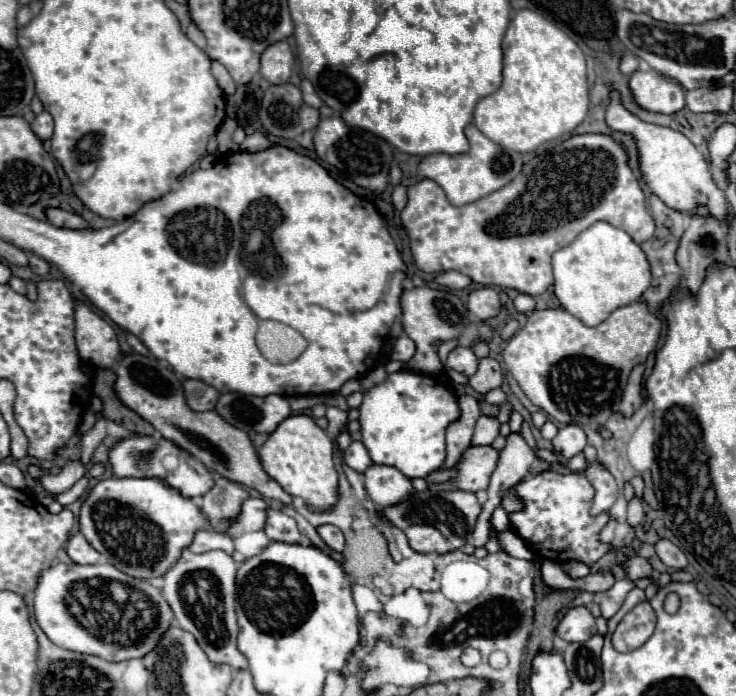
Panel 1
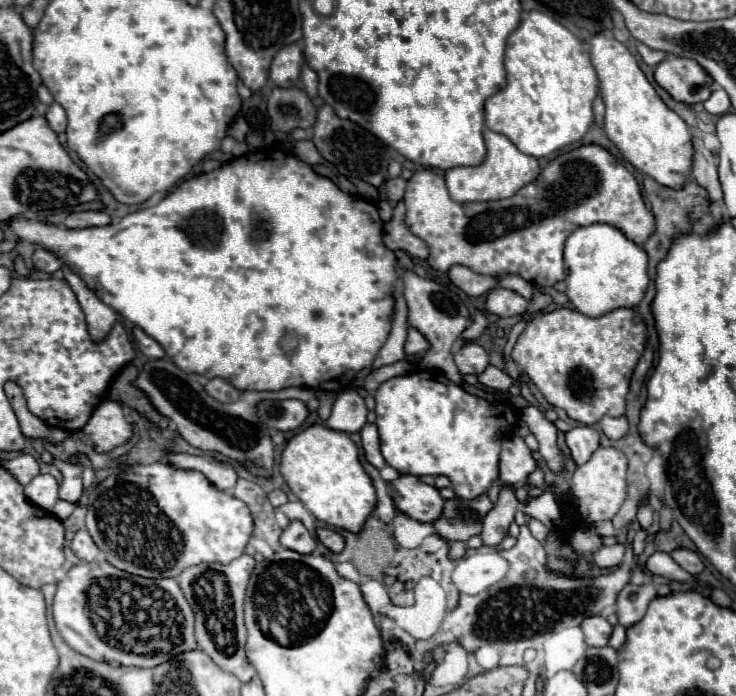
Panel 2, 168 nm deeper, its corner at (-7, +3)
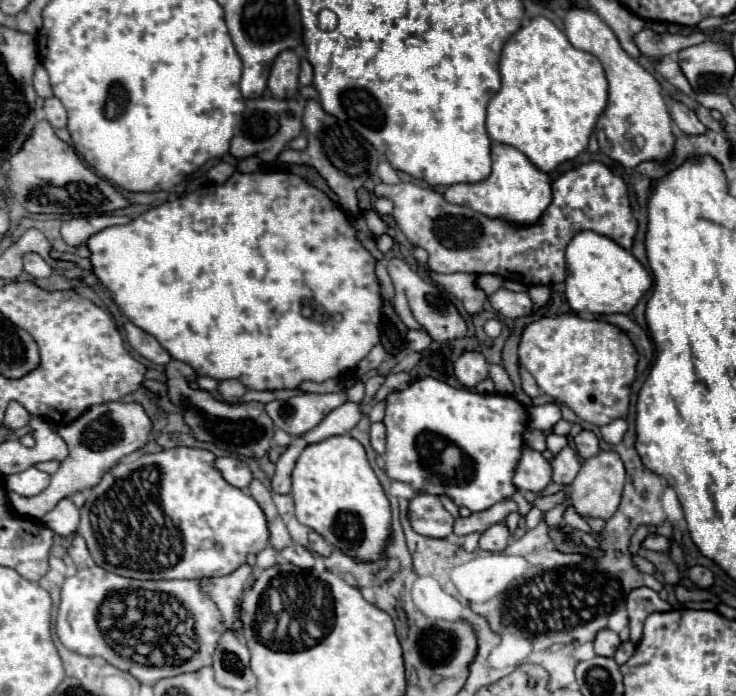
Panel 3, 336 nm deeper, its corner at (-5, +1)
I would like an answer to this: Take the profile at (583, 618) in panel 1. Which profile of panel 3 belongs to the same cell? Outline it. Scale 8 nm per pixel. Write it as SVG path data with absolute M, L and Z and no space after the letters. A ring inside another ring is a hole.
M599 630L595 640L593 640L593 648L595 648L595 654L599 656L613 656L617 646L621 644L619 636L613 632L613 630Z

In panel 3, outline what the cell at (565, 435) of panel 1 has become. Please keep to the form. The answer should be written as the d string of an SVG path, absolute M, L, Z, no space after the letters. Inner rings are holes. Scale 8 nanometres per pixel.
M583 430L583 432L579 432L575 438L573 438L573 442L575 442L575 448L577 448L577 452L581 454L581 458L591 458L591 456L595 456L597 452L599 452L599 440L597 440L597 436L593 434L593 432L589 432L589 430Z

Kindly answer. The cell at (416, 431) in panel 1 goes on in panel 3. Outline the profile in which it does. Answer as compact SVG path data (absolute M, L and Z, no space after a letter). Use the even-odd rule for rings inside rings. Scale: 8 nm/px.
M421 378L409 384L405 390L391 392L385 398L385 418L383 424L387 428L387 450L385 450L385 472L391 480L399 480L409 484L415 492L429 492L435 496L449 496L457 506L465 506L471 512L485 510L505 498L509 498L517 488L513 486L513 470L521 458L523 432L527 428L527 412L525 408L511 396L499 394L479 394L469 390L457 390L435 378ZM457 446L465 462L459 458L447 460L445 448Z

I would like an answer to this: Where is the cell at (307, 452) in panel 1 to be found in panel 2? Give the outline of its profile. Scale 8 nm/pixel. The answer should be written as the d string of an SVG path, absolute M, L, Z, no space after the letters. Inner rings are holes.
M313 424L295 434L281 456L281 474L291 492L305 504L305 508L321 522L359 534L365 520L377 506L375 486L359 462L359 450L345 432L329 430Z

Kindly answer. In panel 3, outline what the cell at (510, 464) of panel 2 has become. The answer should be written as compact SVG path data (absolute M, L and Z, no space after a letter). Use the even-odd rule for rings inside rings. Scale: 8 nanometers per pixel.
M523 446L521 460L517 462L517 468L513 474L513 484L521 492L527 492L527 490L541 492L549 482L551 482L549 462L541 456L541 452L535 452L529 446Z

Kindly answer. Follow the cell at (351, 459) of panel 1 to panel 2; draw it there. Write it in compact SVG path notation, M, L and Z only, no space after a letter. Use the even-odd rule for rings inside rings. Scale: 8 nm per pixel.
M365 424L363 430L361 430L361 440L363 440L363 450L365 450L365 456L367 460L375 466L375 468L383 468L385 466L385 460L381 456L381 442L379 442L379 432L377 432L377 426L375 424Z

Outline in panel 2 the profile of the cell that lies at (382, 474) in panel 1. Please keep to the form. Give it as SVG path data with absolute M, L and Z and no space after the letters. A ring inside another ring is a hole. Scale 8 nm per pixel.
M403 474L391 482L397 508L417 522L435 522L443 514L443 498L437 488Z

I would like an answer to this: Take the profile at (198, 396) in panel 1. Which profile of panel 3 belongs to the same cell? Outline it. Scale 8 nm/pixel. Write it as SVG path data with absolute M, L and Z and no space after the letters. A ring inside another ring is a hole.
M223 380L223 382L219 382L217 392L223 396L225 402L237 402L247 392L247 388L241 386L241 382L237 382L237 380Z

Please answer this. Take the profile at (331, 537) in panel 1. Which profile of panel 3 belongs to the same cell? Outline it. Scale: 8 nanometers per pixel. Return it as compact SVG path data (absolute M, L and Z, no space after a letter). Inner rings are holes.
M313 530L309 532L309 542L311 542L311 550L321 554L321 556L329 556L333 552L333 546L325 538L321 538L317 532L313 532Z

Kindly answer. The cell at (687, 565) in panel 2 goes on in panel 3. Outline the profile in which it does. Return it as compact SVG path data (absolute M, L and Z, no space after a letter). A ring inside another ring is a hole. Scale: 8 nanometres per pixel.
M691 566L687 570L687 578L697 586L697 588L709 588L713 584L713 574L705 566Z

